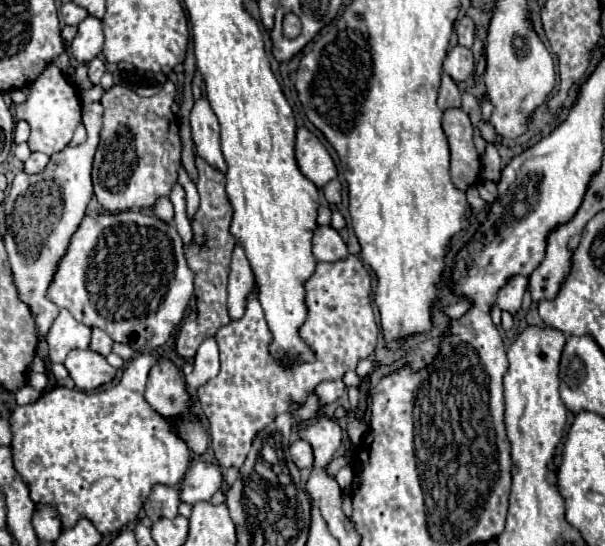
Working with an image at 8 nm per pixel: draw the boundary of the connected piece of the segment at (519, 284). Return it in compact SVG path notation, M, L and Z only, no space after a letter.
M523 276L511 278L511 280L499 290L497 306L499 306L501 310L505 310L505 312L515 314L515 312L521 308L521 300L523 300L525 288L527 288L527 278L523 278Z

